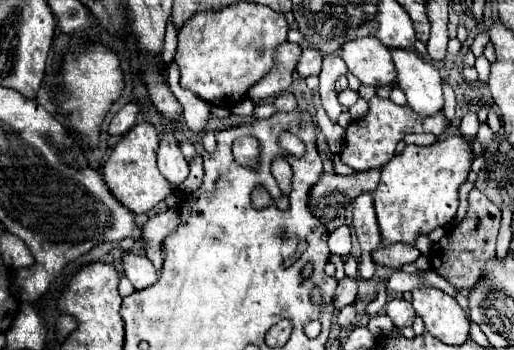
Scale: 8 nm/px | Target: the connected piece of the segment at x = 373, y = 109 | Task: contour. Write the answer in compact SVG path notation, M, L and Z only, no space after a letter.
M374 96L370 100L370 112L360 118L354 120L348 128L346 128L346 144L340 152L340 160L354 168L354 170L372 170L372 168L382 168L384 164L388 164L394 156L396 144L410 132L426 132L426 134L434 134L440 136L446 130L446 118L444 112L440 112L438 116L418 116L410 106L398 106L392 100L382 100L378 96Z

